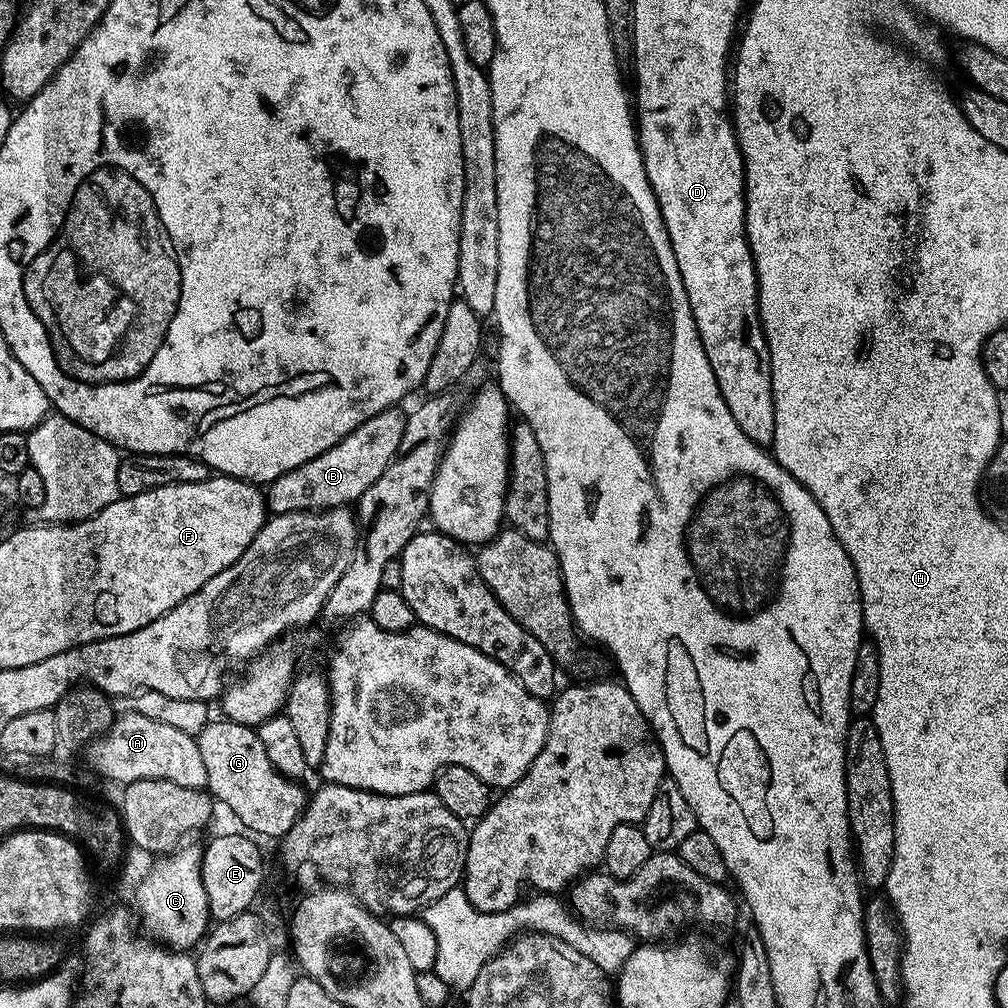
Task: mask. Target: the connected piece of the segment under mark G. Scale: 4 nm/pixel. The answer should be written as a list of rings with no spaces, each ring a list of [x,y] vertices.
[[[209,719],[196,736],[196,745],[206,766],[207,791],[219,803],[221,800],[249,828],[249,833],[257,832],[252,833],[257,837],[283,838],[304,813],[309,793],[304,793],[303,783],[288,779],[270,762],[255,727],[240,724],[237,720],[219,719]]]

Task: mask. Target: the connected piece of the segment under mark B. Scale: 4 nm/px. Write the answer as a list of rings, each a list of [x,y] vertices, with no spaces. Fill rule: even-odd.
[[[393,406],[374,414],[330,450],[318,454],[310,462],[282,474],[266,488],[266,508],[281,516],[287,512],[310,512],[325,508],[343,508],[359,501],[360,495],[391,466],[396,459],[400,443],[404,441],[405,413]],[[352,500],[352,501],[351,501]]]

